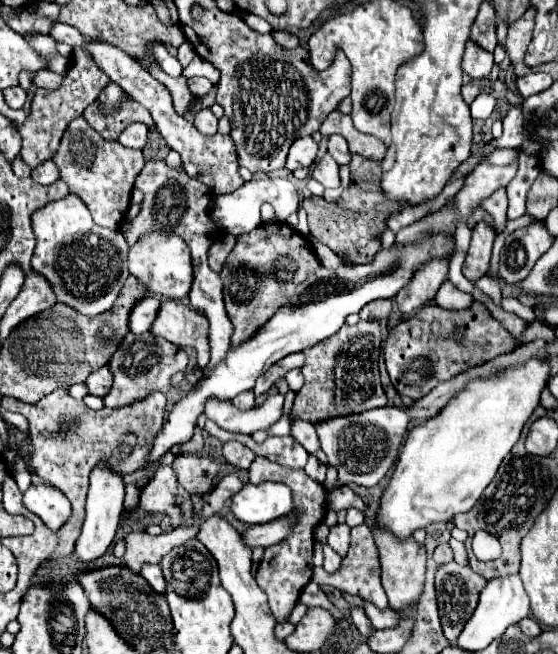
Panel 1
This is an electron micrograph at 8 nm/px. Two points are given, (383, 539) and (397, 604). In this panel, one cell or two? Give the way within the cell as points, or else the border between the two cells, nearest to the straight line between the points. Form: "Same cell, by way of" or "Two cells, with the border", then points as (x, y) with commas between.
Same cell, by way of (397, 587)

